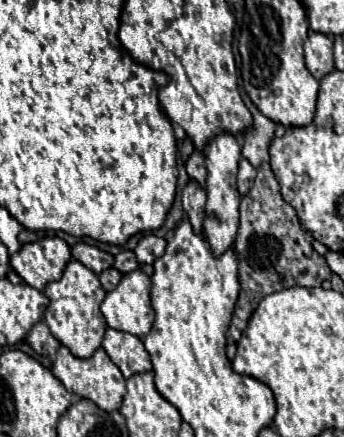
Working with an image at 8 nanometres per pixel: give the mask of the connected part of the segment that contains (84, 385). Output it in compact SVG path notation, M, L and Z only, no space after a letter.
M61 345L51 371L65 385L65 389L75 393L77 397L91 399L93 403L101 405L101 409L119 409L121 407L121 401L125 395L125 377L121 375L119 367L109 359L109 355L105 353L103 347L99 347L91 357L79 359L65 345Z

